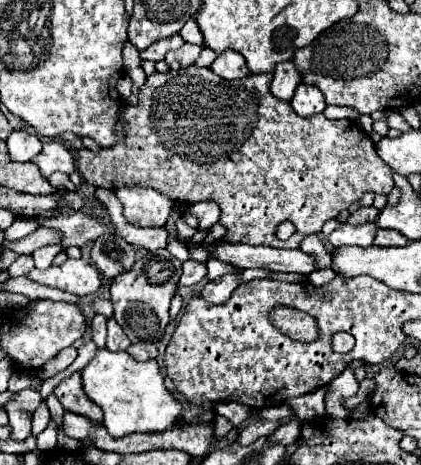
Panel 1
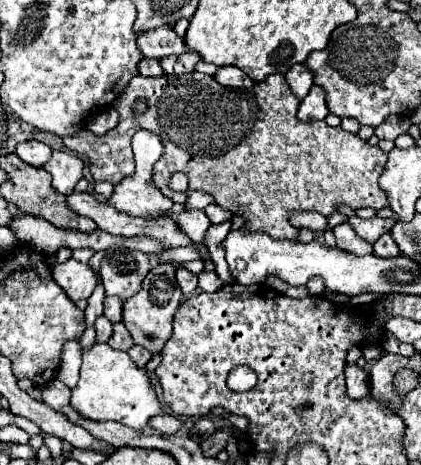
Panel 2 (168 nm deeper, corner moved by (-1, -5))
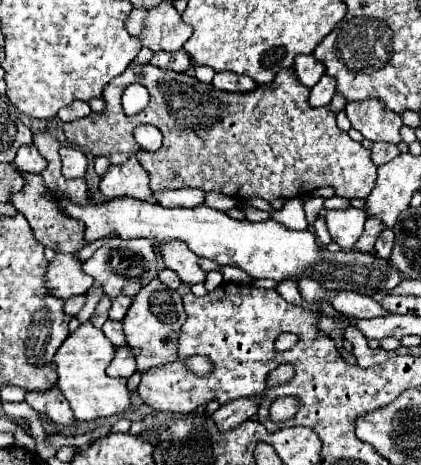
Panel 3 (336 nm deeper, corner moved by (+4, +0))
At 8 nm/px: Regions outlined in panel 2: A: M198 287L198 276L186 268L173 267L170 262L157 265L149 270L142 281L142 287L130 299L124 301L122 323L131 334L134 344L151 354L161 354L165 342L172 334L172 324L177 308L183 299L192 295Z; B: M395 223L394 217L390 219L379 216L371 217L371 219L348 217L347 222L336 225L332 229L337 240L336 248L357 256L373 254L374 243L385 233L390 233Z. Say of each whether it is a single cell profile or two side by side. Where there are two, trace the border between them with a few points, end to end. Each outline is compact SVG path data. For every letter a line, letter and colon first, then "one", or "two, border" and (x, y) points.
A: two, border (177, 268), (174, 272), (174, 278), (184, 297)
B: two, border (346, 222), (363, 238), (373, 244)

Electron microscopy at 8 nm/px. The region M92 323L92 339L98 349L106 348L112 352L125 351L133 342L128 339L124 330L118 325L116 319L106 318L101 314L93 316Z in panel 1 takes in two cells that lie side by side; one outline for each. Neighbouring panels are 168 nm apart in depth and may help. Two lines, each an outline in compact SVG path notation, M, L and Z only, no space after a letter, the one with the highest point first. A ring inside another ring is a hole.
M95 314L92 323L92 339L98 349L106 348L107 344L107 320L106 316Z
M111 317L107 320L106 349L112 352L125 351L132 343L124 333L124 330L118 325L115 318Z

